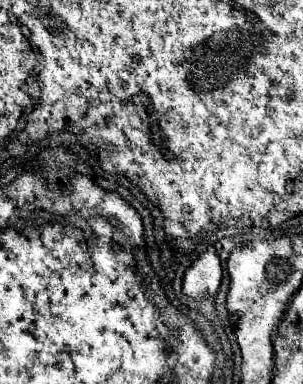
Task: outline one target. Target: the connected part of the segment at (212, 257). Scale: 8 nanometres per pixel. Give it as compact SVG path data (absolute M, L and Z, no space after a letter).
M213 248L205 250L183 276L183 294L193 300L215 298L221 284L221 260Z

